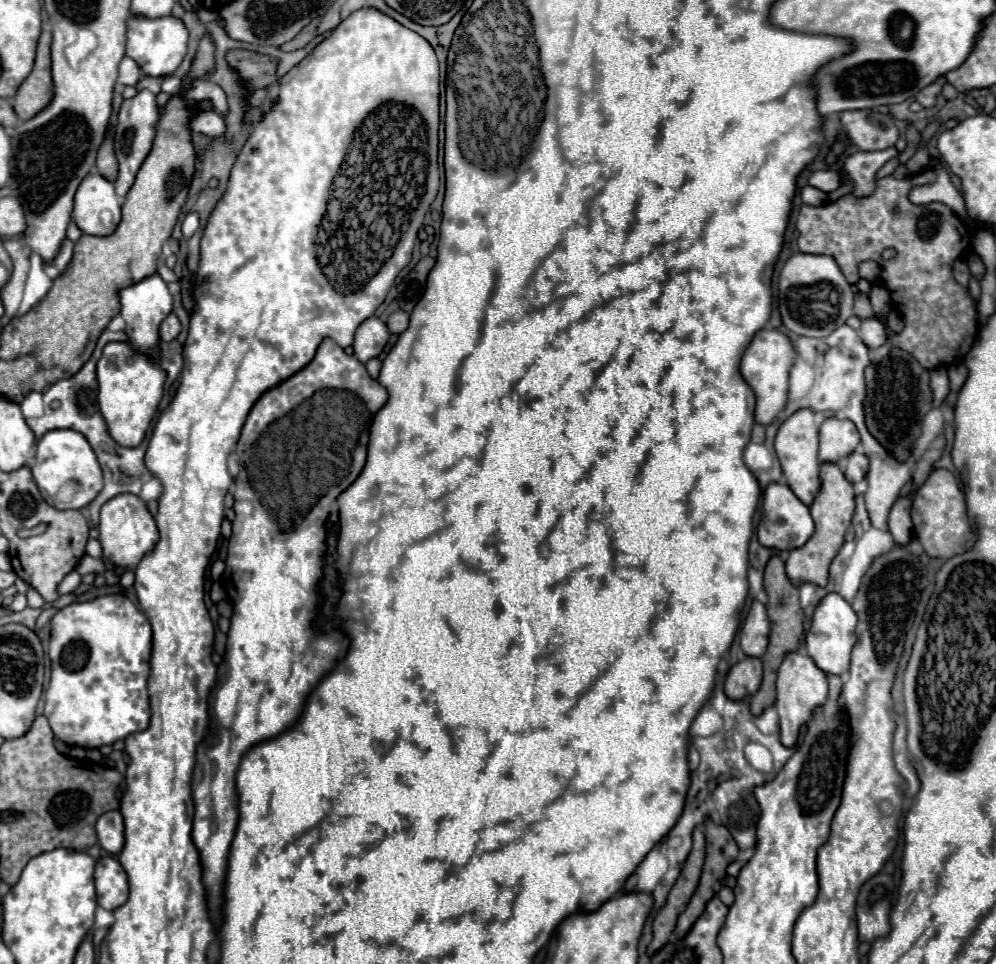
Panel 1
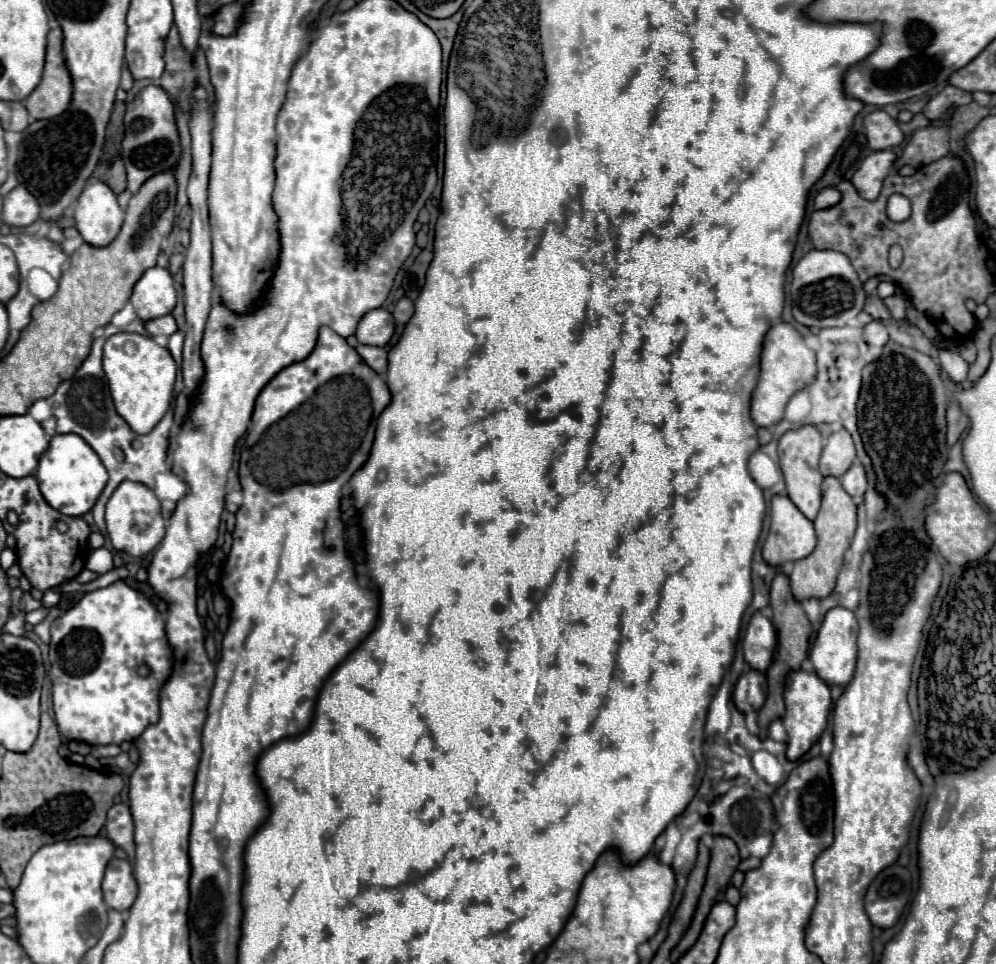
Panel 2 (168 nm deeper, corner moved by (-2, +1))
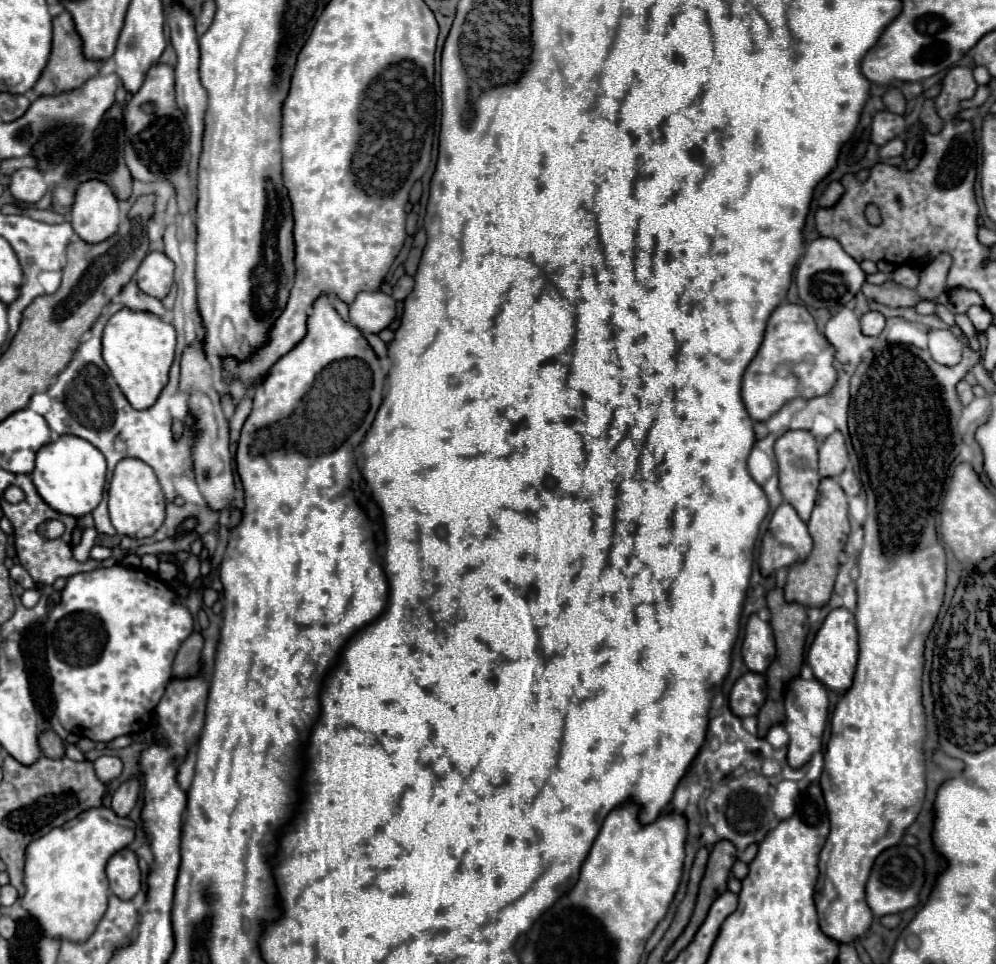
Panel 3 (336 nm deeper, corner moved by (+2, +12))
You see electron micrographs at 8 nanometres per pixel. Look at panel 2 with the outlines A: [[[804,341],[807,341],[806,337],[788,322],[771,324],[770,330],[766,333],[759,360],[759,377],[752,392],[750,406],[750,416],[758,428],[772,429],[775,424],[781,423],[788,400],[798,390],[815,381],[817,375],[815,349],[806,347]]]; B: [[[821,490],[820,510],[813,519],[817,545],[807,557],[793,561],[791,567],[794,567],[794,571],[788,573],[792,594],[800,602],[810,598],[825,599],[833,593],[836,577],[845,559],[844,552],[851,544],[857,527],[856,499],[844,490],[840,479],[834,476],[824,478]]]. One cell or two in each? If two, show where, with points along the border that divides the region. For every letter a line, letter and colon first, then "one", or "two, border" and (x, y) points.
A: one
B: one

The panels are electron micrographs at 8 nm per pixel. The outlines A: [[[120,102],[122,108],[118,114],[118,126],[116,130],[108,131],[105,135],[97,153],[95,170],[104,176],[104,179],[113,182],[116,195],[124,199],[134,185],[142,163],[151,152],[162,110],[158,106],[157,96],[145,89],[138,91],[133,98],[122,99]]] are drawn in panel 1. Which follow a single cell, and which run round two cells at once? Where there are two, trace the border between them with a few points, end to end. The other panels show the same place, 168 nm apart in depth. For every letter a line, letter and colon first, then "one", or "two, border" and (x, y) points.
A: two, border (113, 131), (113, 147), (118, 163), (117, 176), (113, 183)

